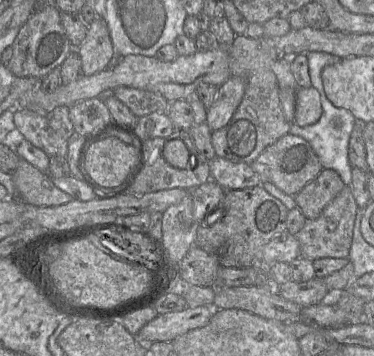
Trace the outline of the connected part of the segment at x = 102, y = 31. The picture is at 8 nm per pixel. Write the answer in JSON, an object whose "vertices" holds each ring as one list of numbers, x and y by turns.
{"vertices":[[97,17,87,28,85,39,77,48,81,59,81,74,91,76,105,70,114,56,107,25]]}

